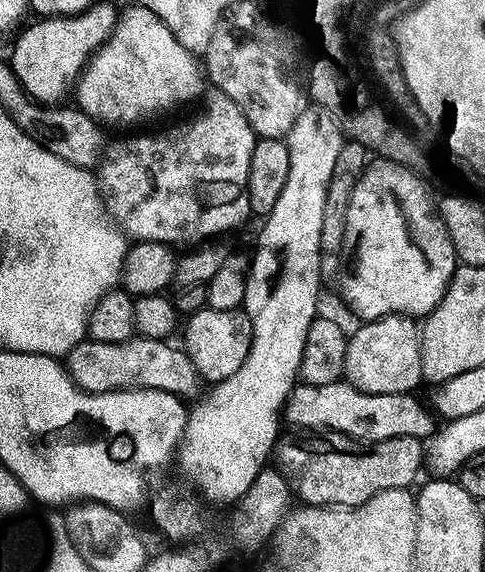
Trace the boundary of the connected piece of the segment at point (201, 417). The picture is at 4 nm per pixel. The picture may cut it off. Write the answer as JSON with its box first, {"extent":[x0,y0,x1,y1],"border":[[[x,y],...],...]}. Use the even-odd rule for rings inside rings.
{"extent":[177,108,345,503],"border":[[[305,108],[301,112],[301,116],[297,116],[297,120],[293,124],[286,136],[286,144],[289,148],[289,178],[285,180],[285,188],[281,191],[281,197],[277,199],[277,204],[273,204],[273,212],[266,215],[265,222],[267,227],[259,234],[259,247],[256,248],[255,254],[250,255],[251,267],[247,273],[247,283],[245,284],[245,296],[243,297],[243,305],[241,309],[249,316],[251,321],[251,347],[249,348],[249,356],[245,356],[245,364],[241,364],[241,368],[237,368],[237,372],[233,372],[233,376],[229,376],[223,382],[214,383],[210,387],[211,390],[207,395],[204,393],[198,399],[199,403],[194,407],[190,407],[187,423],[183,429],[183,435],[179,438],[179,448],[177,451],[177,466],[179,462],[179,470],[203,493],[202,501],[207,502],[231,502],[238,503],[239,498],[249,488],[249,484],[253,484],[253,480],[268,465],[269,459],[272,457],[273,451],[277,445],[277,439],[280,437],[279,418],[281,422],[281,411],[286,407],[287,397],[290,396],[292,390],[297,385],[299,378],[299,365],[301,364],[301,352],[305,348],[305,336],[309,332],[309,324],[317,317],[315,305],[319,302],[319,245],[323,242],[323,217],[327,214],[329,203],[327,200],[327,186],[331,183],[333,174],[333,164],[337,164],[337,152],[341,152],[345,141],[344,135],[341,133],[341,127],[332,115],[324,112],[319,108]]]}

